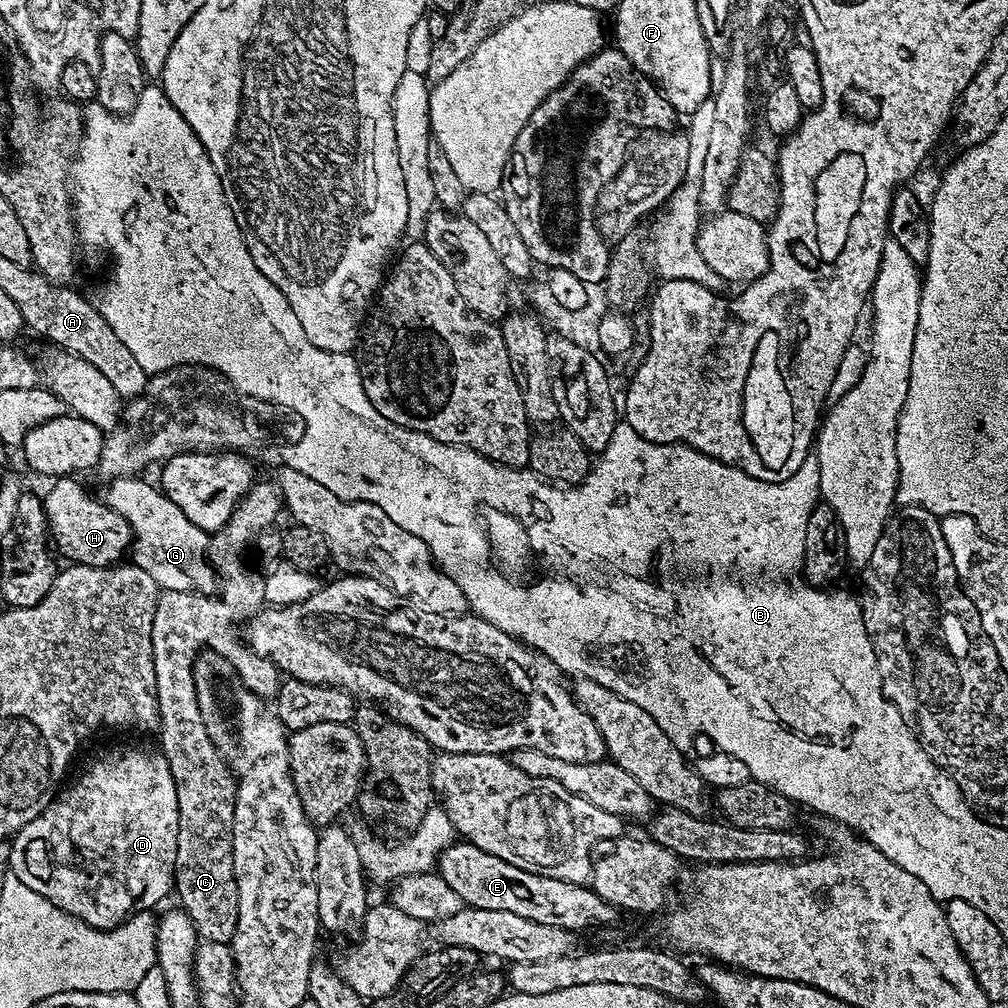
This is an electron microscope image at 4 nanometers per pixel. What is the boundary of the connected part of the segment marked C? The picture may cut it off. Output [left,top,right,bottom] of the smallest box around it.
[156,688,238,945]

